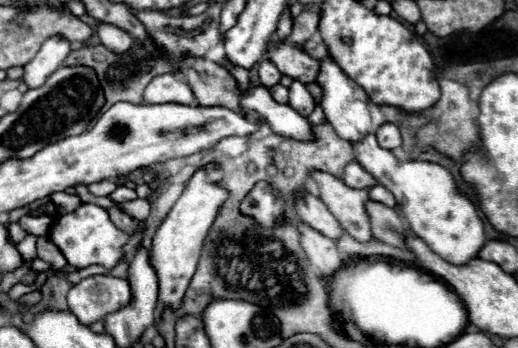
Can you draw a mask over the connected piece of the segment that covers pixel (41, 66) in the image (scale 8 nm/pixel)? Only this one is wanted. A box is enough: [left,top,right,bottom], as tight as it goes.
[22,36,72,88]

